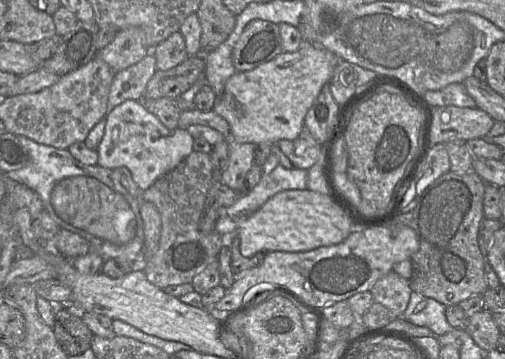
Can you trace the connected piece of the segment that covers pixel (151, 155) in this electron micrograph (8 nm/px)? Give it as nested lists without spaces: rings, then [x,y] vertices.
[[[124,101],[108,112],[105,120],[104,134],[96,149],[97,165],[110,169],[127,168],[142,192],[193,151],[194,138],[186,129],[168,129],[140,101]]]

